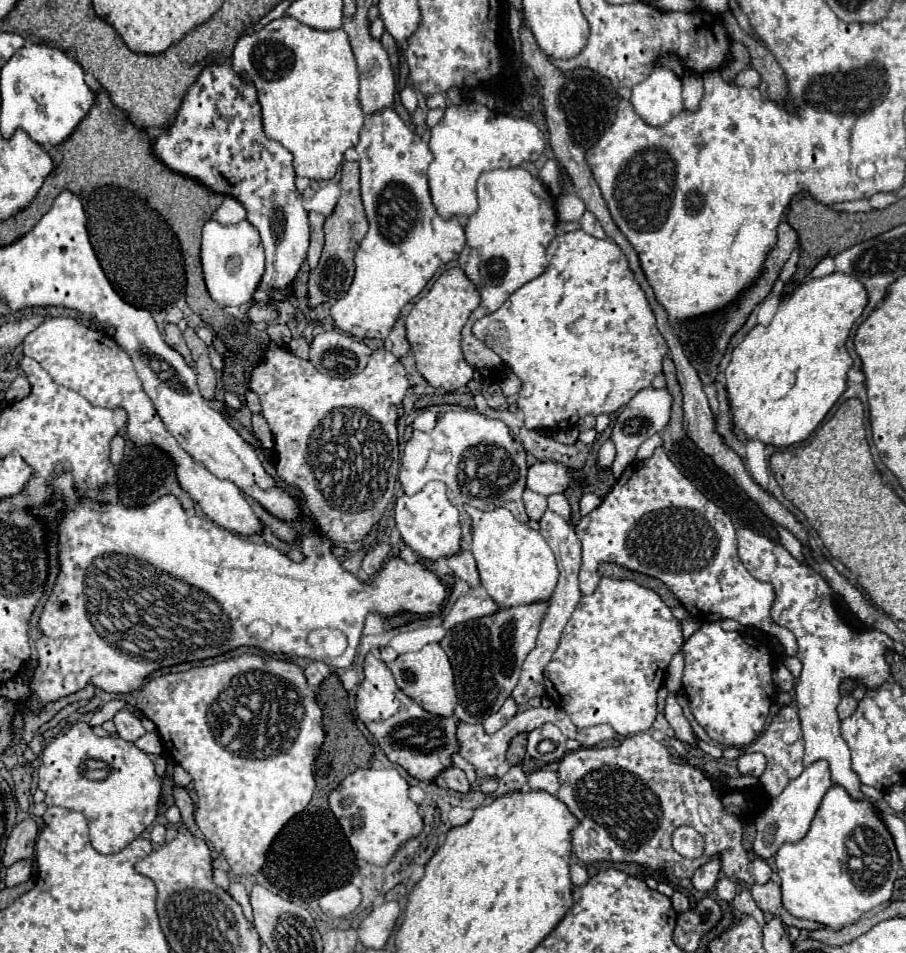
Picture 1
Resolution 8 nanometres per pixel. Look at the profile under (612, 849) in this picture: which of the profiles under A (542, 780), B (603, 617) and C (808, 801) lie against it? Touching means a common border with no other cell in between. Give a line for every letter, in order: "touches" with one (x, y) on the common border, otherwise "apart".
A: touches (559, 782)
B: touches (634, 734)
C: touches (763, 858)

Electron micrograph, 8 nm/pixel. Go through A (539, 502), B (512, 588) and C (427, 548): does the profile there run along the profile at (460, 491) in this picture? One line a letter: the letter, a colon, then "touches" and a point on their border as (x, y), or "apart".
A: touches (524, 505)
B: touches (487, 510)
C: touches (448, 500)

